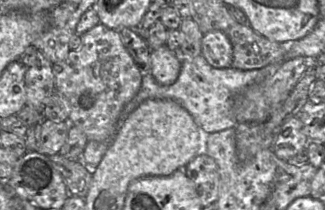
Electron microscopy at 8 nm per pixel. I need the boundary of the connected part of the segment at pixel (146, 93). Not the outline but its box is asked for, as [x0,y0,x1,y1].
[118,55,285,135]

